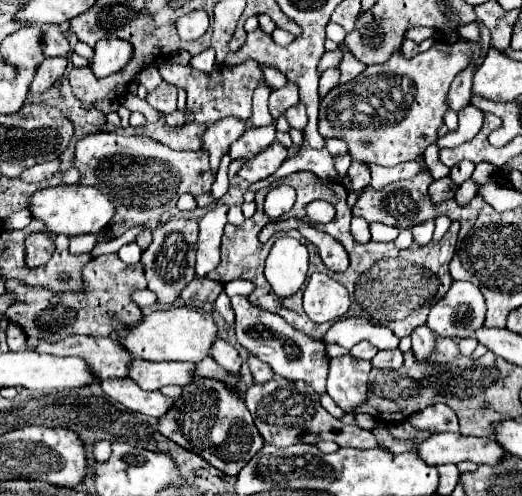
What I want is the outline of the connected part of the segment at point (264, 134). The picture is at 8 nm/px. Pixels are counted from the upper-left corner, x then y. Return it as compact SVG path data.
M263 126L263 128L249 128L245 134L231 144L231 160L255 156L261 150L265 150L275 140L275 128Z

